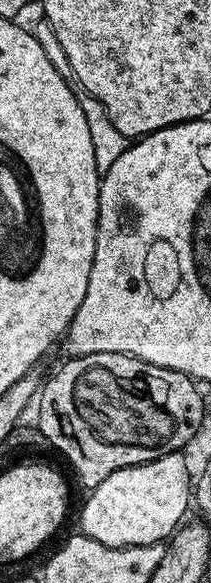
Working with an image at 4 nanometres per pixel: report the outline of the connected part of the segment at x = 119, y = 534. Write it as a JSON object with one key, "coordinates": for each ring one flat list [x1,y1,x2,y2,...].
{"coordinates":[[181,452,169,453,143,465,112,471,104,483,89,490,90,498,82,505,81,532,108,547,157,545,169,539,192,505,192,473,190,477,182,456]]}

